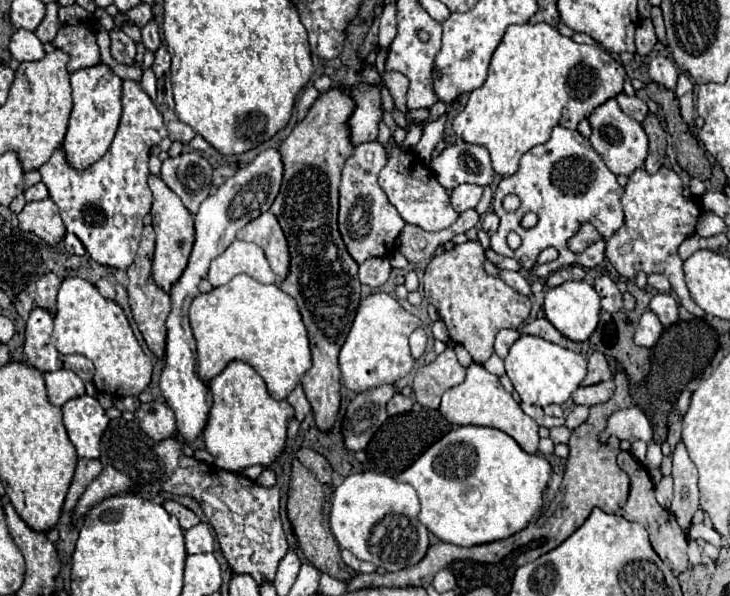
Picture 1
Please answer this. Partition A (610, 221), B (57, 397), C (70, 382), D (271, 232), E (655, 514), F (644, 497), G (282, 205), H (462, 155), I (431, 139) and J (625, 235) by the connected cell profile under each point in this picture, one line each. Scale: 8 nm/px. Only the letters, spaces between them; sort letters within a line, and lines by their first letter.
A
B C
D
E F
G
H
I
J

